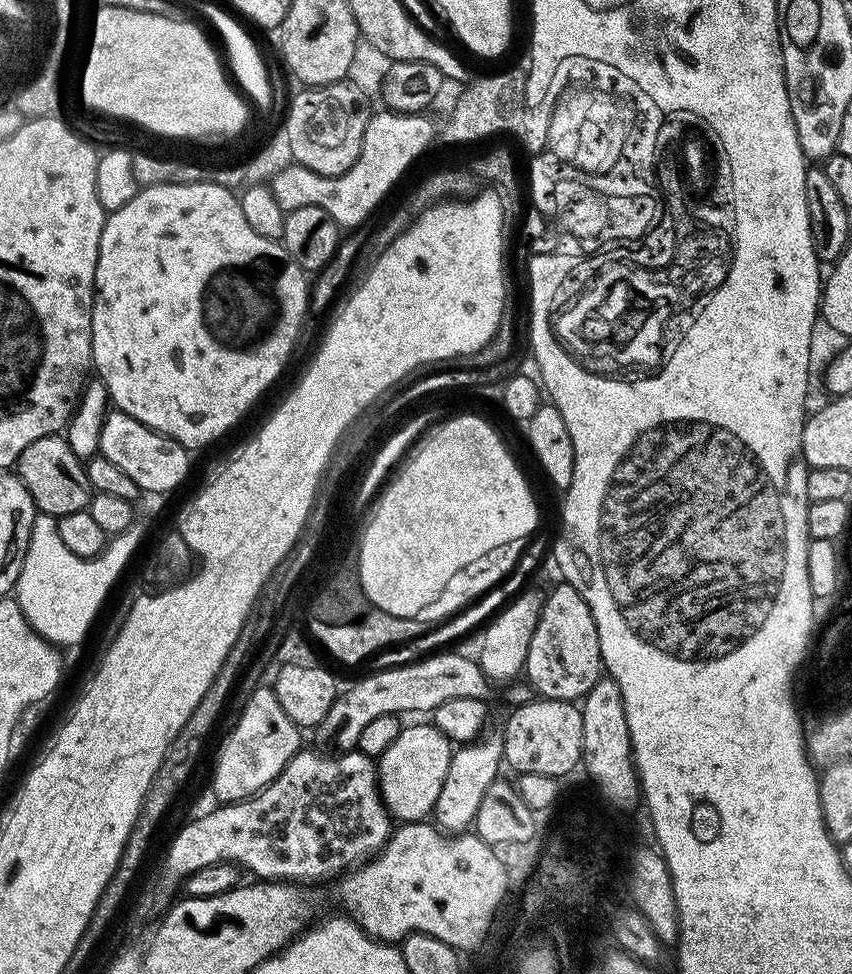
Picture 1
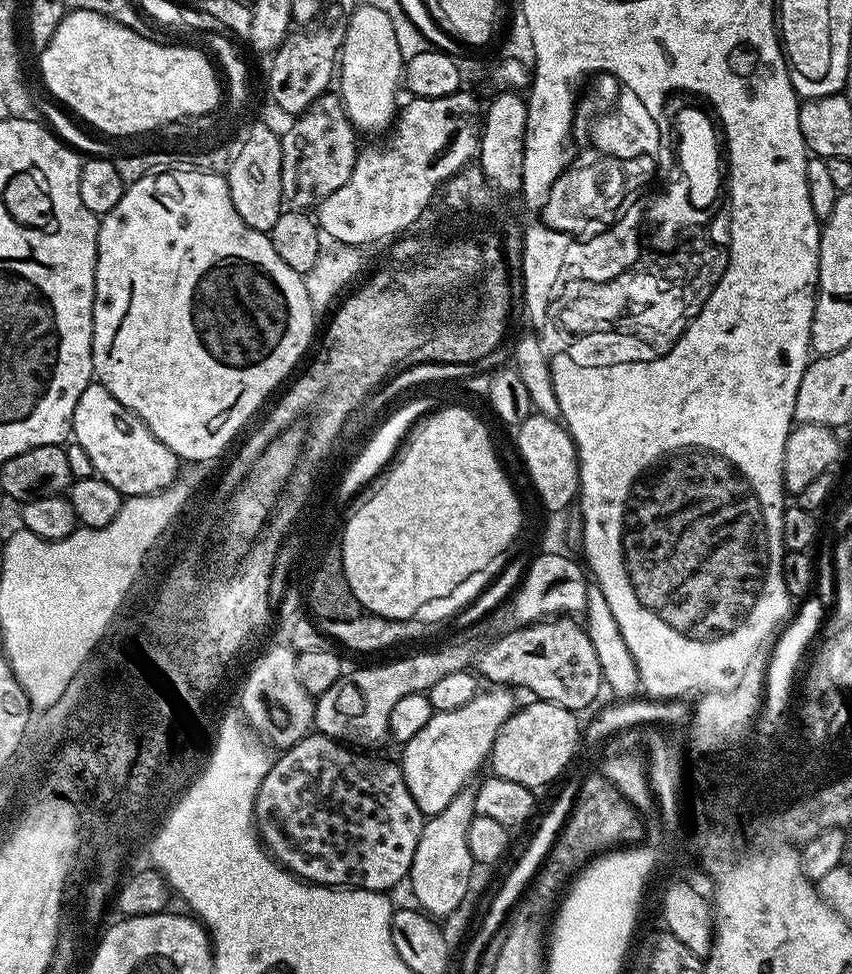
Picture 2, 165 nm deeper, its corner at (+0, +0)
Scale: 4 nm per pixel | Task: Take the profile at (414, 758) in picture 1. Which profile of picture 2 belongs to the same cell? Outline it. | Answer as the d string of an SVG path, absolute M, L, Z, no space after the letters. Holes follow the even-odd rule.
M492 686L487 690L489 692L477 691L475 698L466 702L466 706L458 706L458 710L435 713L430 718L430 722L426 722L426 726L422 726L422 730L418 730L418 734L414 734L414 738L410 738L410 742L403 745L401 752L404 753L398 757L398 763L404 775L406 790L410 790L410 798L418 802L418 810L426 818L446 810L446 806L450 806L450 801L454 799L454 794L469 787L471 780L468 779L483 764L485 767L486 761L491 757L494 738L498 730L510 719L518 707L518 701L511 696L513 693L507 687Z

